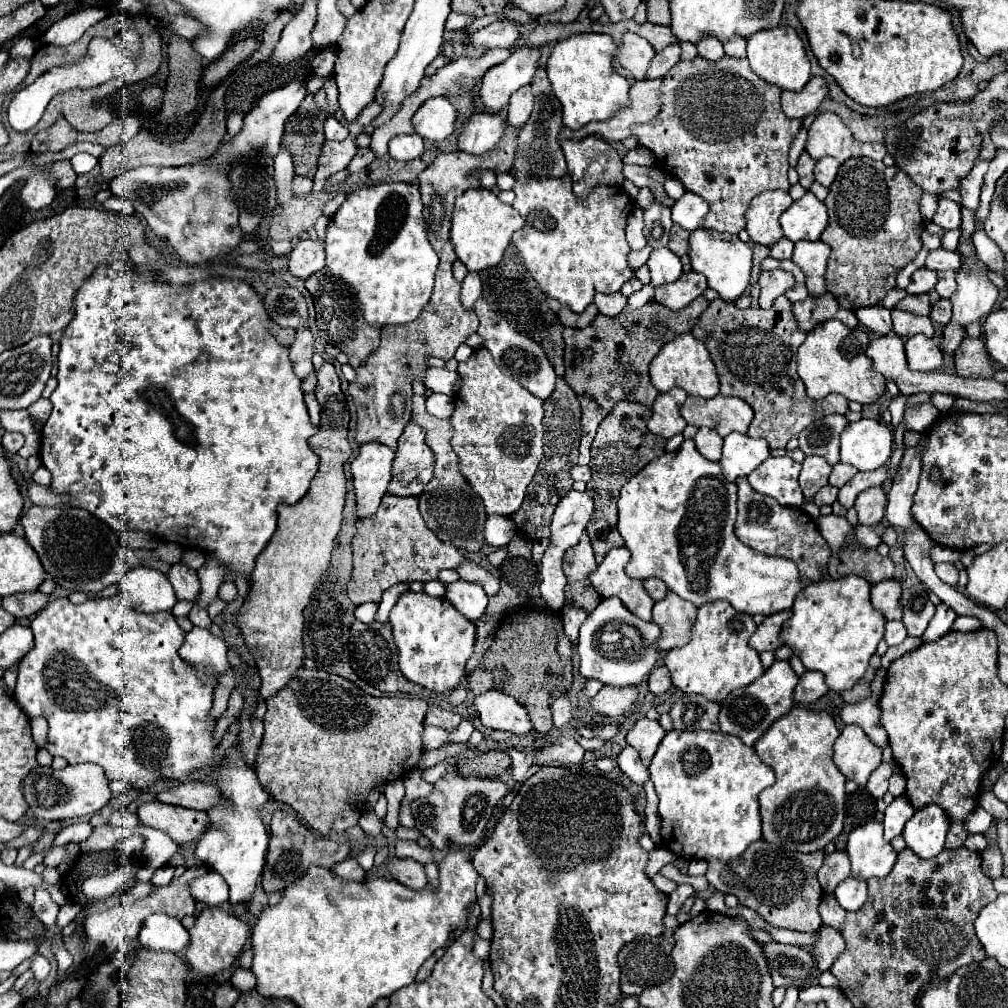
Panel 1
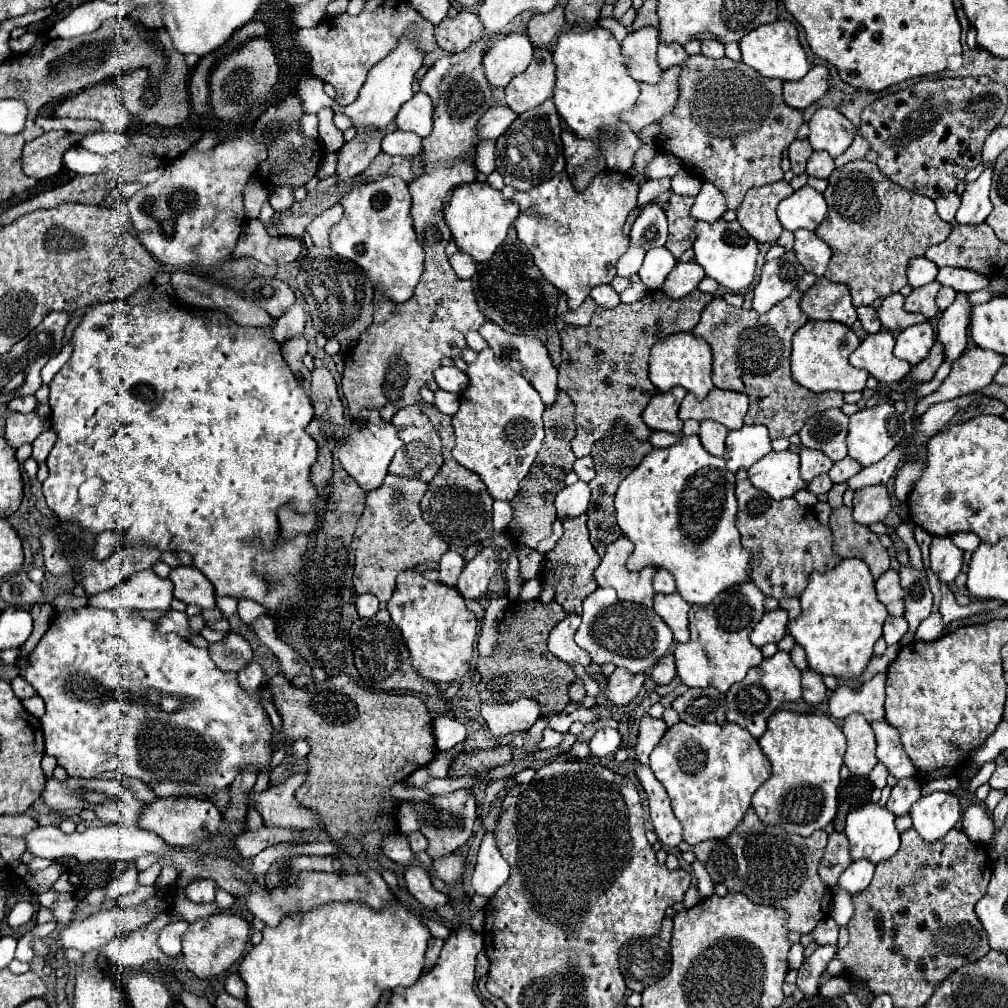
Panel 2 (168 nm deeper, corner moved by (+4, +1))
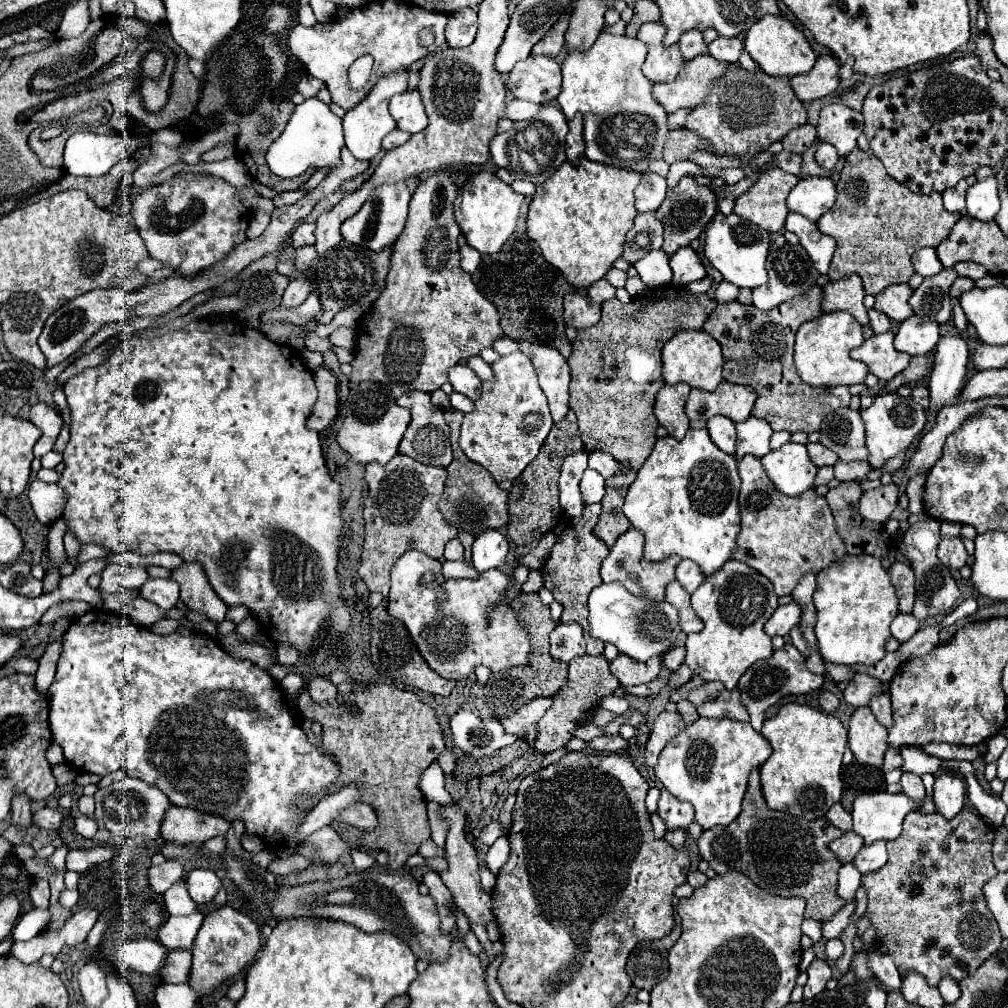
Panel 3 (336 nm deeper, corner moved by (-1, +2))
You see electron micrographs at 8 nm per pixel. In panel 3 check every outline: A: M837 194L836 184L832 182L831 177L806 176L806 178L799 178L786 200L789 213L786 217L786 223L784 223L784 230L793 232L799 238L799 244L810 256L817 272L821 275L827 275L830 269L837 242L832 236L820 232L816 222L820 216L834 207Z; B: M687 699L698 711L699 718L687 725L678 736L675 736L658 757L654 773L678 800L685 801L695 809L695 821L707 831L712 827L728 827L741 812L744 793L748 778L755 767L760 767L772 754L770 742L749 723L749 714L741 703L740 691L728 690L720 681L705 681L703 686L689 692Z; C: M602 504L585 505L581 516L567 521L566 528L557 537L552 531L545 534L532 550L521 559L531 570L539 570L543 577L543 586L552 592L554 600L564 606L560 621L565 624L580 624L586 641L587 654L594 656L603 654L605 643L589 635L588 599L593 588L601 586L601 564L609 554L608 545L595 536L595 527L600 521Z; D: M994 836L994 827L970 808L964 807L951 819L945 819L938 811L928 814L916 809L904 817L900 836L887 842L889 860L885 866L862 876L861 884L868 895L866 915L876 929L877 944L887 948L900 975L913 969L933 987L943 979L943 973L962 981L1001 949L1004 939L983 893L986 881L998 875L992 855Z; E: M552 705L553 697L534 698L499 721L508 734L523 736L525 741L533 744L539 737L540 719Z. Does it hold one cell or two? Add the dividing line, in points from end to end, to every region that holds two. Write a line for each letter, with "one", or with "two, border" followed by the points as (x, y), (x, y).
A: two, border (789, 212), (797, 211), (815, 223)
B: two, border (699, 717), (727, 717), (748, 722)
C: two, border (557, 537), (548, 553), (539, 569)
D: one
E: one

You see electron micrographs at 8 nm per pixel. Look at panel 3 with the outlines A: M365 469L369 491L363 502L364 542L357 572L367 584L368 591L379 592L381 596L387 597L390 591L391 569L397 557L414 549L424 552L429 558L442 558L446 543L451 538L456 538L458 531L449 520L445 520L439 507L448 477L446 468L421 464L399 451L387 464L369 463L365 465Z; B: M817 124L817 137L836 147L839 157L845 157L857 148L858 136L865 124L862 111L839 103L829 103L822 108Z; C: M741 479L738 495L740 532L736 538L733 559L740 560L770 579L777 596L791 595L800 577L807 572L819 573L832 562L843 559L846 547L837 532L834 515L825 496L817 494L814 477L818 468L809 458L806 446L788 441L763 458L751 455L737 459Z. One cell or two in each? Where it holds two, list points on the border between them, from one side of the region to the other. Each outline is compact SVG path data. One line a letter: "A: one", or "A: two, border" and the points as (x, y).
A: one
B: one
C: two, border (761, 458), (760, 461), (765, 474), (785, 495), (797, 495), (812, 486), (814, 487)

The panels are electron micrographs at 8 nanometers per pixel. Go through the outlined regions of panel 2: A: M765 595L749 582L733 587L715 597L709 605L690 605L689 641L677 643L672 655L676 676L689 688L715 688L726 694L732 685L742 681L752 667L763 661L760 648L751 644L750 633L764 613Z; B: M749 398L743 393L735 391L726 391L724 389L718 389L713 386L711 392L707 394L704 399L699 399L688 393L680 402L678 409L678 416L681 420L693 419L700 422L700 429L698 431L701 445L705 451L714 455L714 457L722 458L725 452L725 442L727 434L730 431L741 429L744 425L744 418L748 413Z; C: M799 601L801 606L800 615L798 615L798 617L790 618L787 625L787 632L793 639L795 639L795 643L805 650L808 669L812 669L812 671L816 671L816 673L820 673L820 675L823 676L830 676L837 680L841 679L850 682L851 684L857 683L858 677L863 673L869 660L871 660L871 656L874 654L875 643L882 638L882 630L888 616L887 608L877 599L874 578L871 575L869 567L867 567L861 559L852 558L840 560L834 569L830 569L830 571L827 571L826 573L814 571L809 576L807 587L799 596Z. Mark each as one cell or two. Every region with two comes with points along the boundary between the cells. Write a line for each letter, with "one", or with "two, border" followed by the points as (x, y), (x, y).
A: one
B: two, border (700, 422), (706, 419), (715, 420), (728, 430)
C: one

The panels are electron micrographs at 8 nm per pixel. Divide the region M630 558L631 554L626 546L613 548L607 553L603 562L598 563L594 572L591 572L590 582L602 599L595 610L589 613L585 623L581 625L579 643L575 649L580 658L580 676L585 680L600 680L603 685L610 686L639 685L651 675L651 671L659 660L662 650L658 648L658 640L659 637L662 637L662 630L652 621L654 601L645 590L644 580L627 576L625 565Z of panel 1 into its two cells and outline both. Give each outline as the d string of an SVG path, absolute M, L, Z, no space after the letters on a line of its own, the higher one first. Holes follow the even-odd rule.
M626 546L613 548L591 572L590 582L602 598L615 596L642 620L652 621L653 598L645 590L644 580L627 576L625 565L631 554Z
M602 598L580 628L575 649L580 658L580 676L585 680L600 680L603 685L639 685L651 675L659 660L662 651L658 648L659 637L662 637L661 627L632 614L620 598Z

